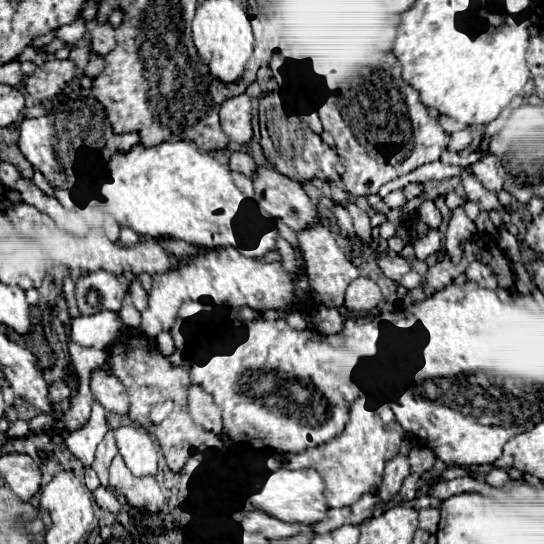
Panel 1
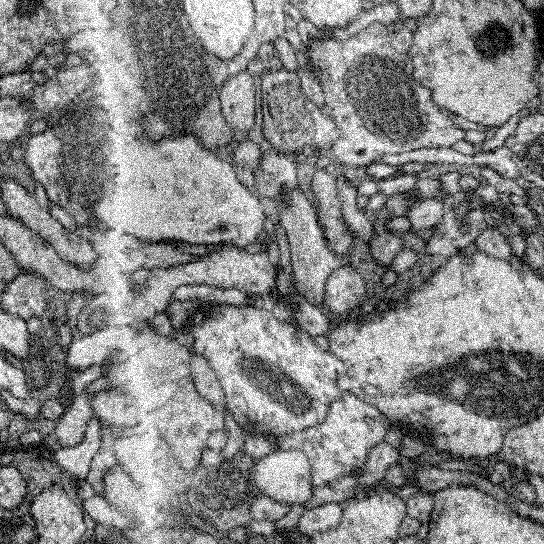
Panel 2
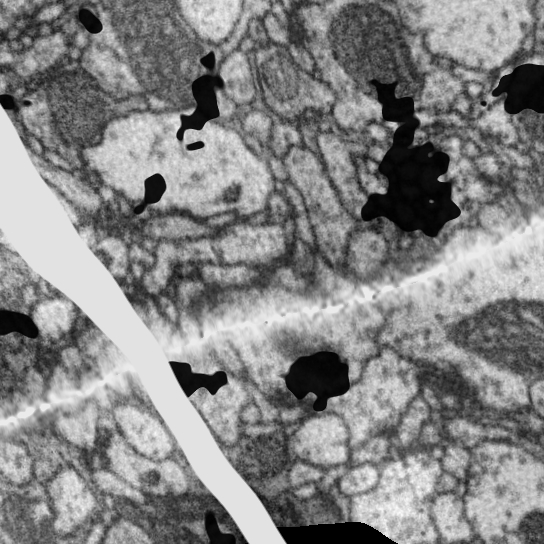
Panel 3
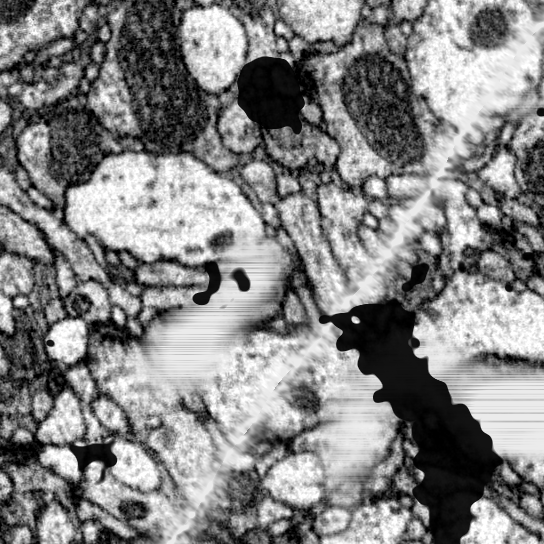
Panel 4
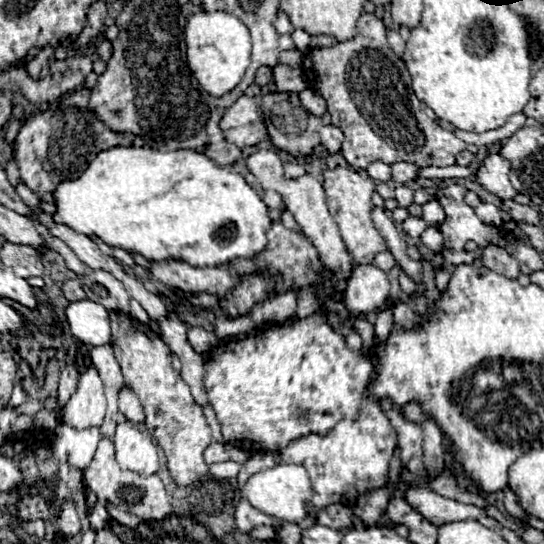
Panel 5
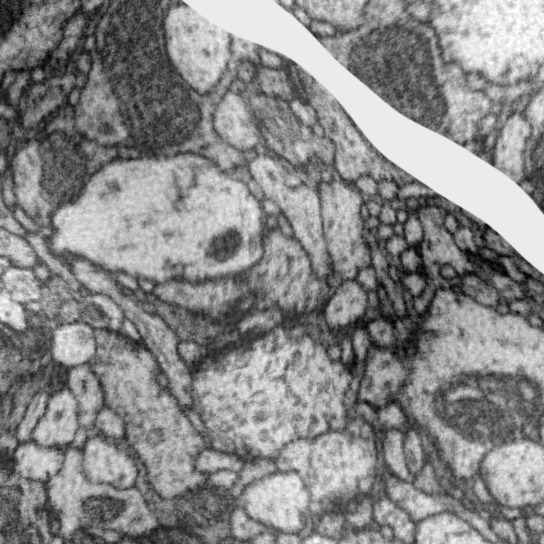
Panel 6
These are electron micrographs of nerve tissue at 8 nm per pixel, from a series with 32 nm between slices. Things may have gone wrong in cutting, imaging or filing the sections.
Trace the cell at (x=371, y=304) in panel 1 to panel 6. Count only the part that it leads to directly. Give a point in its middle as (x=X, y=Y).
(x=348, y=304)

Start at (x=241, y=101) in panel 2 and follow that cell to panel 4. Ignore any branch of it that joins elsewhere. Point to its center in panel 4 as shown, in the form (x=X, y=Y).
(x=237, y=123)

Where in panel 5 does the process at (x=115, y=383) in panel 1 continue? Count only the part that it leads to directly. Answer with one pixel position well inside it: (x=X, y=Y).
(x=129, y=403)

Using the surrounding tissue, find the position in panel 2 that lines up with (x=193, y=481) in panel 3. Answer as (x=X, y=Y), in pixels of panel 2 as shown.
(x=177, y=494)

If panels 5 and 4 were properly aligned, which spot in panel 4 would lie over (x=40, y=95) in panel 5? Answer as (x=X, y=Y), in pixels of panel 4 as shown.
(x=36, y=100)

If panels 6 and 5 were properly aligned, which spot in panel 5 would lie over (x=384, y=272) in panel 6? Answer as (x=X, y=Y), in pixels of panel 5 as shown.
(x=403, y=253)

